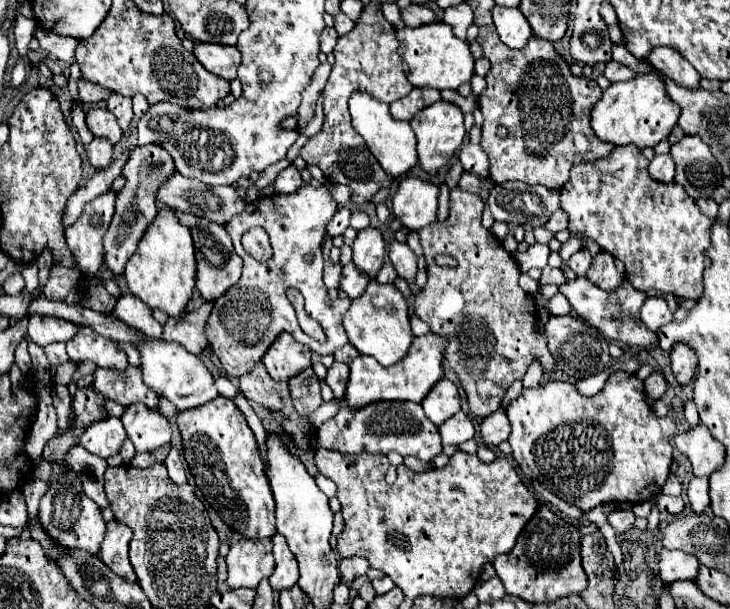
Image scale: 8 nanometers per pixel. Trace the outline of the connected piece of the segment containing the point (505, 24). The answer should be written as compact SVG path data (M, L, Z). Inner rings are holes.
M494 6L492 16L494 16L496 32L506 46L516 48L516 50L526 46L526 42L532 36L532 28L530 28L530 24L526 22L526 18L522 16L522 12L518 8Z

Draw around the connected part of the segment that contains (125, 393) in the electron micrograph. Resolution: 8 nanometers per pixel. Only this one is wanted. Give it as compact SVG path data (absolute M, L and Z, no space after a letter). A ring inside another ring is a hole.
M128 366L122 372L110 368L96 368L90 386L102 398L116 400L118 404L142 402L146 404L146 408L158 408L158 394L142 382L142 370L134 366Z

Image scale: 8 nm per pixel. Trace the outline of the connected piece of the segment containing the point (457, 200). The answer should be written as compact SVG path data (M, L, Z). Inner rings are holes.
M456 186L450 192L448 218L442 222L436 220L434 224L428 224L426 228L418 230L420 244L424 248L424 258L426 258L428 284L416 296L414 312L430 326L434 334L448 338L448 348L444 352L444 358L452 366L452 370L458 374L460 384L466 392L470 410L478 418L488 418L492 412L496 412L502 406L502 398L510 388L510 384L514 380L522 380L522 376L526 374L528 366L534 360L542 364L544 374L552 374L558 366L546 346L546 334L538 332L536 328L538 308L536 308L534 296L524 294L524 290L518 286L518 276L520 276L518 264L514 256L504 250L498 238L482 226L482 212L484 212L482 198ZM440 254L452 256L458 262L456 268L438 266L436 256Z

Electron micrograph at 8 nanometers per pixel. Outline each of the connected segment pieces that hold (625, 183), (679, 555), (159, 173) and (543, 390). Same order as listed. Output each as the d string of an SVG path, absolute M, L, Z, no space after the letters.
M632 144L616 146L608 158L576 164L570 172L570 180L560 190L560 208L570 220L570 240L560 248L562 264L568 264L568 258L584 248L582 240L594 240L600 250L612 252L614 258L624 262L626 278L636 290L656 290L660 294L674 294L690 300L702 296L702 274L710 266L706 248L710 248L710 228L714 218L702 216L696 200L686 196L686 190L680 184L658 184L658 180L648 174L648 160Z
M662 550L660 552L660 576L664 582L672 582L672 580L686 580L686 578L694 578L698 574L698 560L682 550Z
M158 144L138 146L138 148L134 148L134 152L130 152L130 158L122 170L122 176L126 178L126 186L118 192L116 212L114 212L108 232L104 236L104 252L106 252L104 262L108 264L108 268L114 274L124 272L126 262L138 248L138 240L142 240L146 228L154 222L154 216L160 210L154 192L158 192L158 188L162 184L166 184L166 180L170 180L170 176L174 176L174 172L176 172L176 168L174 168L172 156Z
M618 372L610 376L604 388L592 398L580 396L570 382L550 380L536 388L522 390L522 394L508 406L506 414L512 424L512 434L508 438L512 456L526 478L536 478L558 494L562 494L564 484L570 484L566 502L578 506L580 510L590 510L608 502L636 504L654 500L670 474L674 452L672 436L676 434L676 422L672 420L672 424L664 424L664 418L654 414L646 400L644 382L632 374Z

